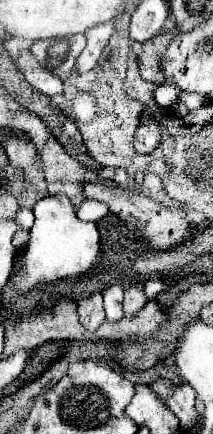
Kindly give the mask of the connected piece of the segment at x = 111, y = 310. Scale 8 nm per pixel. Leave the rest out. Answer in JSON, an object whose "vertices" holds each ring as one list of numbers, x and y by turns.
{"vertices":[[111,285,103,291,107,321,119,321,123,317,123,287]]}

